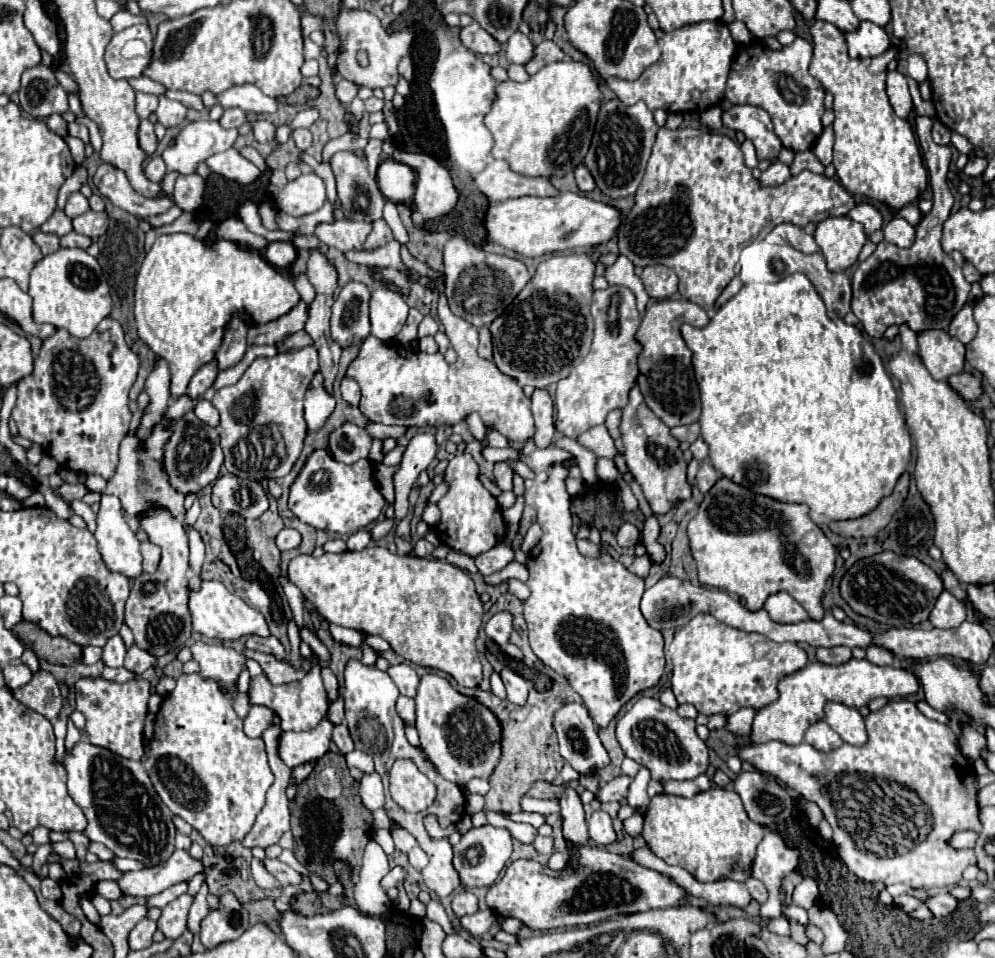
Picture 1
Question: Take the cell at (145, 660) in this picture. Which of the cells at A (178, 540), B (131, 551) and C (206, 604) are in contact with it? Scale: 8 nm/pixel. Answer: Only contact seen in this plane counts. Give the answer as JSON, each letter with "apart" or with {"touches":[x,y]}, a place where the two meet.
{"A":{"touches":[145,650]},"B":"apart","C":"apart"}

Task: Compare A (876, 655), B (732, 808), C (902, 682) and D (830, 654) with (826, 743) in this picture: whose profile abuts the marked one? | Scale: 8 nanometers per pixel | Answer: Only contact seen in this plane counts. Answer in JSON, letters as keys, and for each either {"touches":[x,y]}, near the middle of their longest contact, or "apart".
{"A":"apart","B":"apart","C":{"touches":[809,726]},"D":"apart"}

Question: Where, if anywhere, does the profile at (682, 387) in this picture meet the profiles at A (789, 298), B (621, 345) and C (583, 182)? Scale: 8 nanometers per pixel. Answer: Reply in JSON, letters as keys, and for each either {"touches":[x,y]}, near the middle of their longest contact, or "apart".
{"A":{"touches":[691,359]},"B":{"touches":[640,350]},"C":"apart"}

